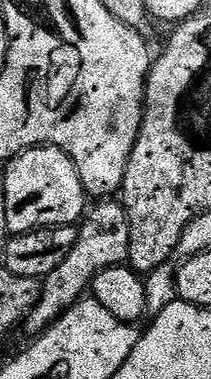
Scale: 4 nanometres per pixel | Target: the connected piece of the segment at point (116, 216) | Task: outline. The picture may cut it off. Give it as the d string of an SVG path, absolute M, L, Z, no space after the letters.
M95 201L92 209L85 215L84 221L78 226L78 239L72 252L68 252L68 256L64 256L64 261L51 274L41 279L42 295L38 297L38 302L24 319L24 327L26 326L30 336L43 334L56 319L72 309L77 302L81 302L87 291L91 289L95 276L104 272L104 268L127 265L130 261L129 243L128 216L121 201Z

